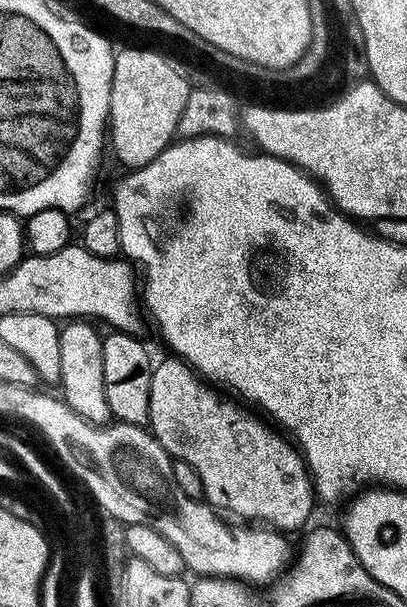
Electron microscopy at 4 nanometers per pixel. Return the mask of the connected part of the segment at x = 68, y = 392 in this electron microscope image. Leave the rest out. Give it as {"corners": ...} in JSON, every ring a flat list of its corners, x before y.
{"corners":[[68,322,60,328,58,355,62,358,62,374,59,387,64,388,62,400,74,414,96,426,107,425,112,411,106,406,106,386,102,382,102,336,91,326,88,322]]}

